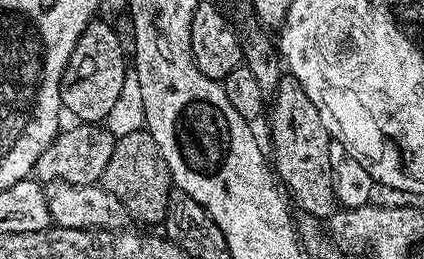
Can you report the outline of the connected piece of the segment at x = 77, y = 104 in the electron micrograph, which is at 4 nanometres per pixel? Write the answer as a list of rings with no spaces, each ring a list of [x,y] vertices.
[[[90,21],[77,37],[61,73],[61,105],[85,124],[97,124],[117,106],[125,90],[125,50],[105,22]]]

